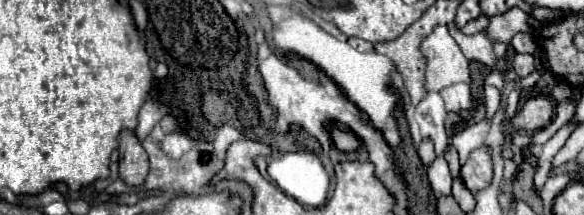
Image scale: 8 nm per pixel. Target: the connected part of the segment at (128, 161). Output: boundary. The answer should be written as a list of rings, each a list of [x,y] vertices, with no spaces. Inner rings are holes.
[[[133,131],[119,137],[119,179],[129,187],[141,187],[149,173],[149,157]]]

